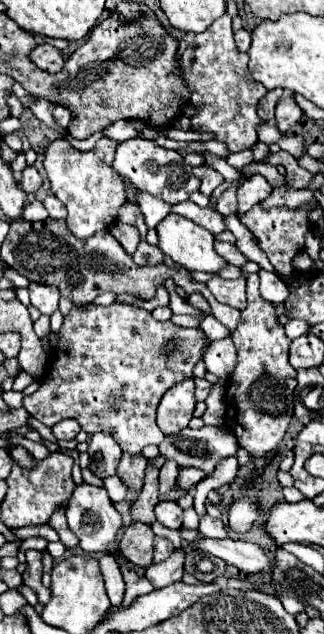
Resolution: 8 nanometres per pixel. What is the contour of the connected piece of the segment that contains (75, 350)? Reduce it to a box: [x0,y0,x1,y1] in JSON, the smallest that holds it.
[23,302,205,456]

